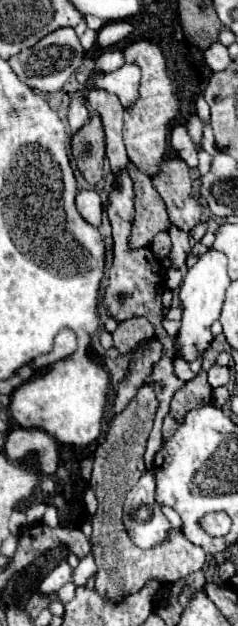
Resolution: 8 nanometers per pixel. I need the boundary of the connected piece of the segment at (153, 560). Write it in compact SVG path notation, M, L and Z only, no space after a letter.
M144 385L138 391L138 395L130 401L130 405L112 419L104 441L98 445L94 453L94 469L90 479L90 487L98 499L98 509L92 515L92 537L90 537L92 543L90 553L98 567L94 589L98 591L100 597L112 603L120 603L128 595L146 587L150 581L176 583L200 571L206 561L206 553L174 529L169 531L168 537L154 549L140 549L130 541L122 523L124 499L128 491L136 485L140 475L146 471L144 451L146 451L148 435L152 431L156 409L158 409L158 399L154 385Z

